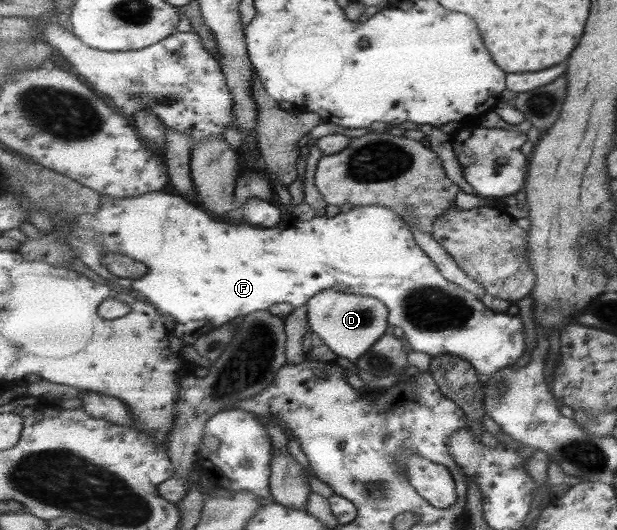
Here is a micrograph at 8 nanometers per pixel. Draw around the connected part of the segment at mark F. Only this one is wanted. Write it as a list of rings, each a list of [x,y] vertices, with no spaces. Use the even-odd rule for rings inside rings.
[[[164,192],[120,199],[102,195],[101,210],[96,214],[76,217],[70,233],[64,236],[73,246],[77,257],[104,279],[144,294],[154,290],[154,300],[150,300],[150,304],[176,318],[178,326],[174,328],[174,334],[188,344],[194,344],[200,336],[212,332],[236,316],[246,316],[260,310],[269,311],[281,303],[301,308],[321,290],[334,288],[338,292],[382,300],[382,304],[388,308],[388,324],[396,327],[404,342],[409,343],[414,351],[425,352],[433,357],[442,354],[463,357],[473,363],[483,384],[487,384],[498,371],[518,362],[526,352],[524,322],[520,315],[512,316],[507,312],[491,310],[474,294],[450,282],[416,243],[411,228],[408,228],[403,218],[380,204],[355,206],[333,217],[315,215],[303,222],[286,218],[278,227],[265,228],[238,220],[228,222],[219,219],[180,196]],[[107,252],[118,252],[148,264],[148,276],[134,282],[130,278],[116,277],[103,264]]]

